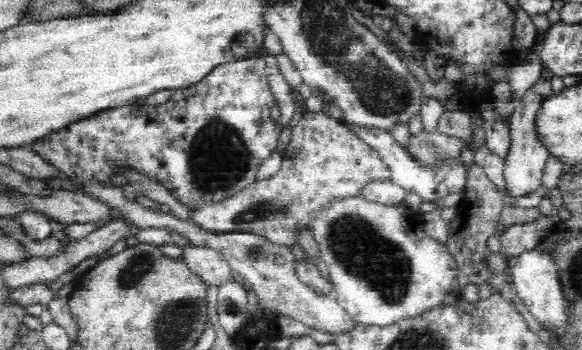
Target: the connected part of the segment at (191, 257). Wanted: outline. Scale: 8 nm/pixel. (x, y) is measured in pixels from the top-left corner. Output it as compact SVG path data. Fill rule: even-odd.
M208 246L182 247L180 260L194 274L200 276L207 286L216 286L232 280L231 267L222 255Z

